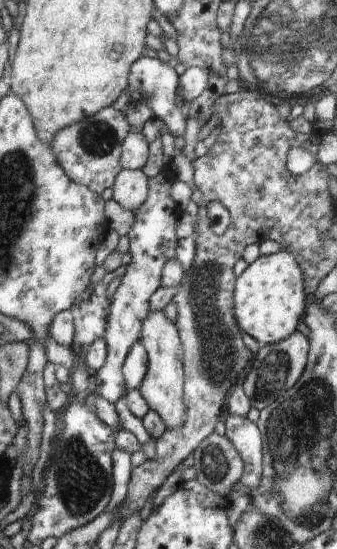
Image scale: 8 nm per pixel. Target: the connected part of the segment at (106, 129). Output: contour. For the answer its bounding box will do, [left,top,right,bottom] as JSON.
[50,106,131,195]

